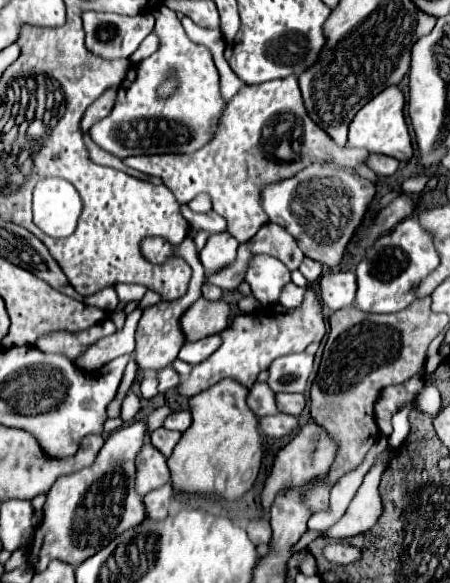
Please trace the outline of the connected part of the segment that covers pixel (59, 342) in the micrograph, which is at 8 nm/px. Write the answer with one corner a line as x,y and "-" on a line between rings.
111,318
101,320
99,324
87,328
87,330
79,330
79,332
49,332
45,336
41,336
35,346
45,350
45,352
61,352
65,356
69,356
71,360
75,360
83,348
87,348
89,344
97,342
103,336
113,334
117,328
113,324

